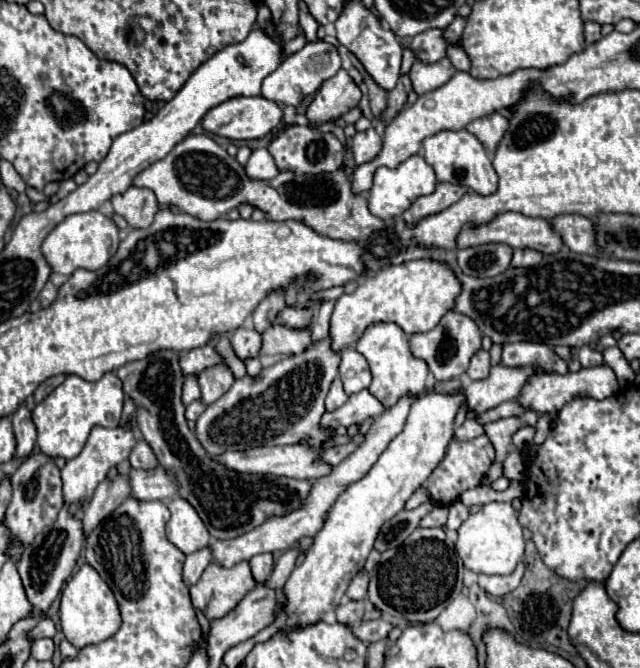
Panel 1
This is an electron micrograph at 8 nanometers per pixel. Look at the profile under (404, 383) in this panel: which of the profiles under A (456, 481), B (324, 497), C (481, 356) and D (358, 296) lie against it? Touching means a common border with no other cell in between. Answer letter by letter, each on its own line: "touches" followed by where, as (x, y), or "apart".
A: apart
B: touches (401, 396)
C: apart
D: touches (384, 322)

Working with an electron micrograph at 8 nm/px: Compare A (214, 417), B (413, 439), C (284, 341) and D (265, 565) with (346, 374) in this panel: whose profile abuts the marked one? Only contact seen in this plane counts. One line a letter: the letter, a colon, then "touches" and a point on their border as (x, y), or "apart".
A: touches (339, 364)
B: apart
C: apart
D: apart

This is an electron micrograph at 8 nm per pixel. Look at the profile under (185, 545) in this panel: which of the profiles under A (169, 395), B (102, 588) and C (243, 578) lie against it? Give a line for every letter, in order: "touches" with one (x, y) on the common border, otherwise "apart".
A: touches (197, 513)
B: apart
C: apart

